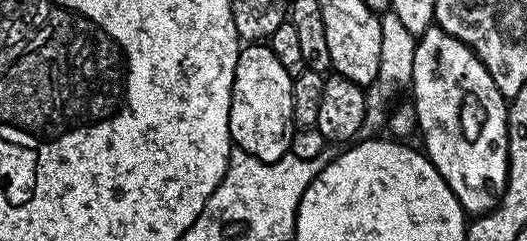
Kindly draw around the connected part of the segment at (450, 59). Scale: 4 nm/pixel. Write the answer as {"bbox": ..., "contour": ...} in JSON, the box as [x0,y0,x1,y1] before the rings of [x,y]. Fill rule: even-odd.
{"bbox":[410,24,510,216],"contour":[[[431,24],[423,34],[417,39],[414,47],[414,59],[412,60],[412,80],[410,81],[412,91],[412,101],[414,111],[418,117],[418,130],[422,134],[421,145],[424,147],[424,153],[429,158],[431,164],[440,172],[440,176],[444,176],[444,180],[448,184],[448,188],[452,188],[452,192],[456,196],[456,200],[466,211],[467,215],[477,216],[479,214],[489,214],[490,211],[496,209],[502,193],[506,190],[506,181],[508,180],[508,172],[510,171],[510,153],[508,152],[508,113],[507,99],[502,97],[500,91],[496,88],[496,84],[492,80],[492,76],[488,76],[488,68],[484,68],[484,64],[468,49],[459,38],[454,38],[448,32],[444,32],[437,24]]]}

